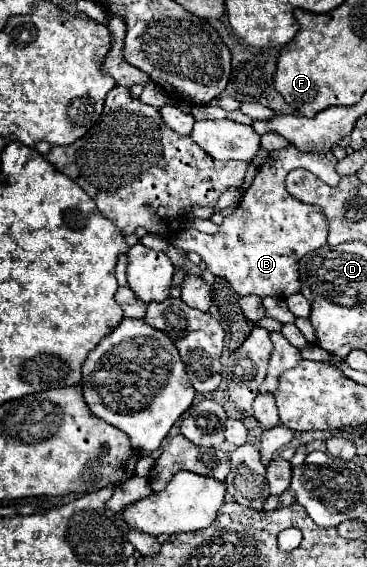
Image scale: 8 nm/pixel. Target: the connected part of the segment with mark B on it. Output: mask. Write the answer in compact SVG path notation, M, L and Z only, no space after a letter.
M285 146L281 150L273 150L267 158L267 162L257 168L257 174L253 178L253 184L249 186L249 190L243 194L243 200L239 202L239 206L235 208L235 212L231 216L227 216L219 228L217 234L203 234L195 228L183 228L181 234L177 234L171 242L173 246L185 250L185 252L197 252L209 266L209 270L215 276L225 278L231 288L239 294L239 296L249 296L255 294L259 298L265 296L291 296L299 292L299 274L297 274L297 262L307 254L313 252L321 246L325 246L327 242L327 218L321 214L321 208L313 206L313 204L305 204L297 198L291 198L291 194L285 188L285 176L293 170L293 168L305 168L309 172L313 172L319 180L323 180L325 184L337 186L339 184L339 174L335 172L337 166L337 158L333 156L333 152L301 152L295 146Z

